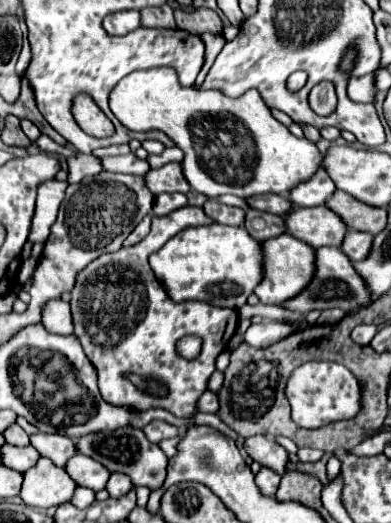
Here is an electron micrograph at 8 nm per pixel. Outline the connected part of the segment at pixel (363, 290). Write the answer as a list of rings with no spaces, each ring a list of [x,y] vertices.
[[[323,247],[317,249],[317,271],[315,271],[315,281],[311,281],[311,285],[295,299],[287,301],[287,305],[283,305],[285,309],[291,311],[299,311],[299,313],[309,313],[313,309],[343,309],[343,311],[353,311],[355,307],[367,305],[371,301],[371,293],[363,281],[363,277],[355,271],[351,259],[341,251],[341,249],[331,249],[331,247]]]

